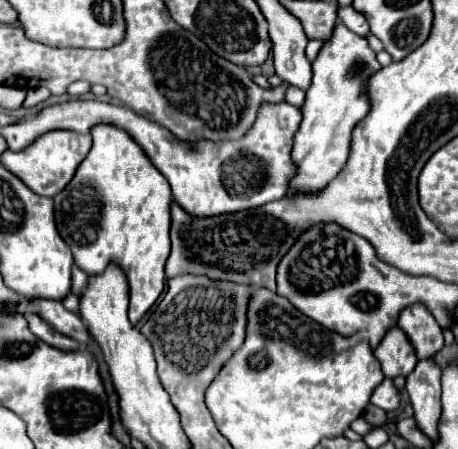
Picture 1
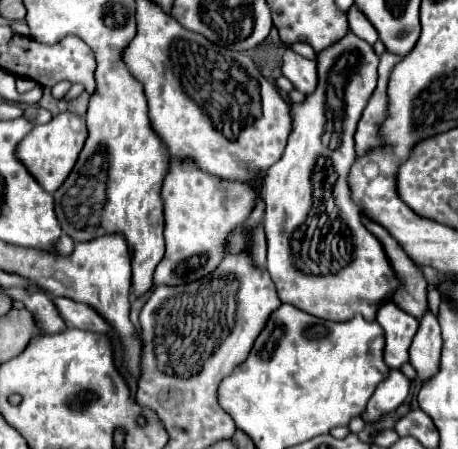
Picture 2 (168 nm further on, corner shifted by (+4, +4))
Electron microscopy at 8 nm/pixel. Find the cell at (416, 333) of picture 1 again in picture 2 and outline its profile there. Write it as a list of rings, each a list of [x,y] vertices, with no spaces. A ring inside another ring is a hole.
[[[361,213],[361,221],[381,241],[381,245],[387,253],[387,259],[391,261],[391,267],[395,269],[395,275],[399,277],[399,289],[395,289],[393,301],[403,311],[421,319],[423,313],[427,311],[427,289],[425,289],[427,281],[425,281],[421,269],[415,265],[415,261],[411,261],[407,257],[407,253],[403,253],[401,245],[391,235],[387,235],[385,229],[381,229],[379,223],[371,221],[363,213]]]

